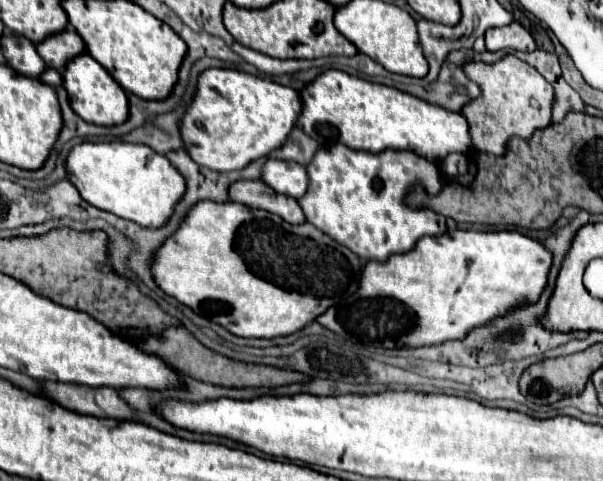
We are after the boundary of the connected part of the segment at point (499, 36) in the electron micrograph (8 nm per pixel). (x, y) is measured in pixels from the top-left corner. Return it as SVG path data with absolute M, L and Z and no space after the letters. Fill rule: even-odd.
M517 21L505 25L505 27L493 27L485 33L487 51L499 51L499 49L515 49L515 51L533 51L535 39L531 33Z

